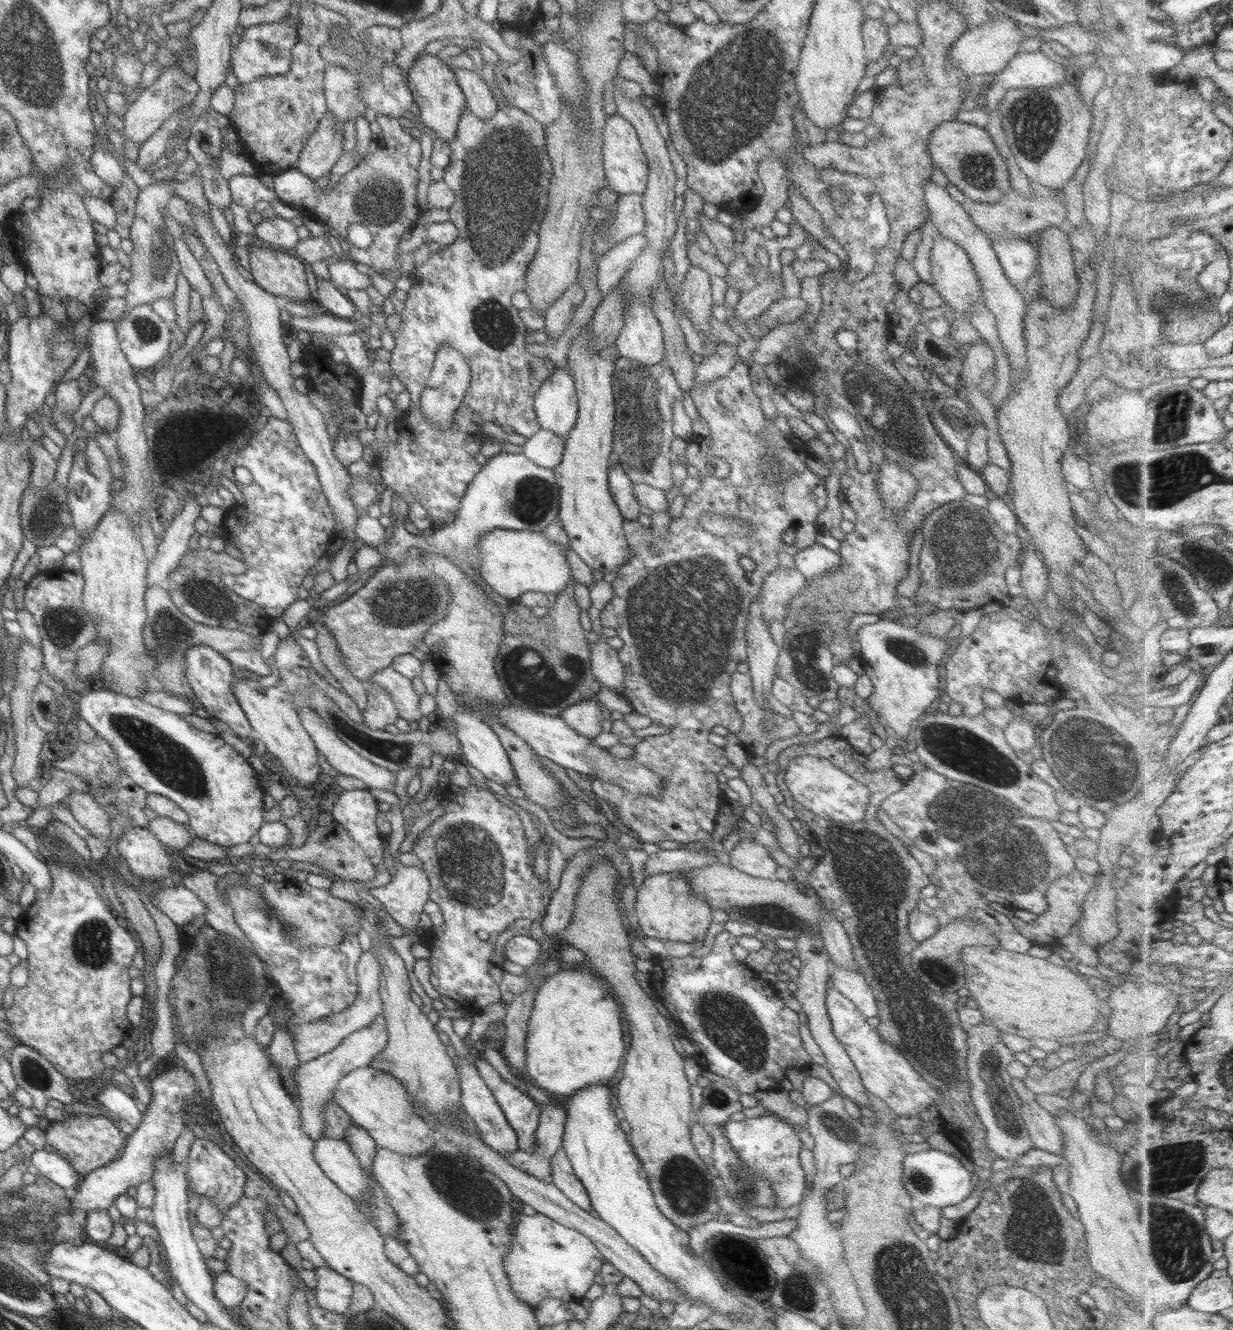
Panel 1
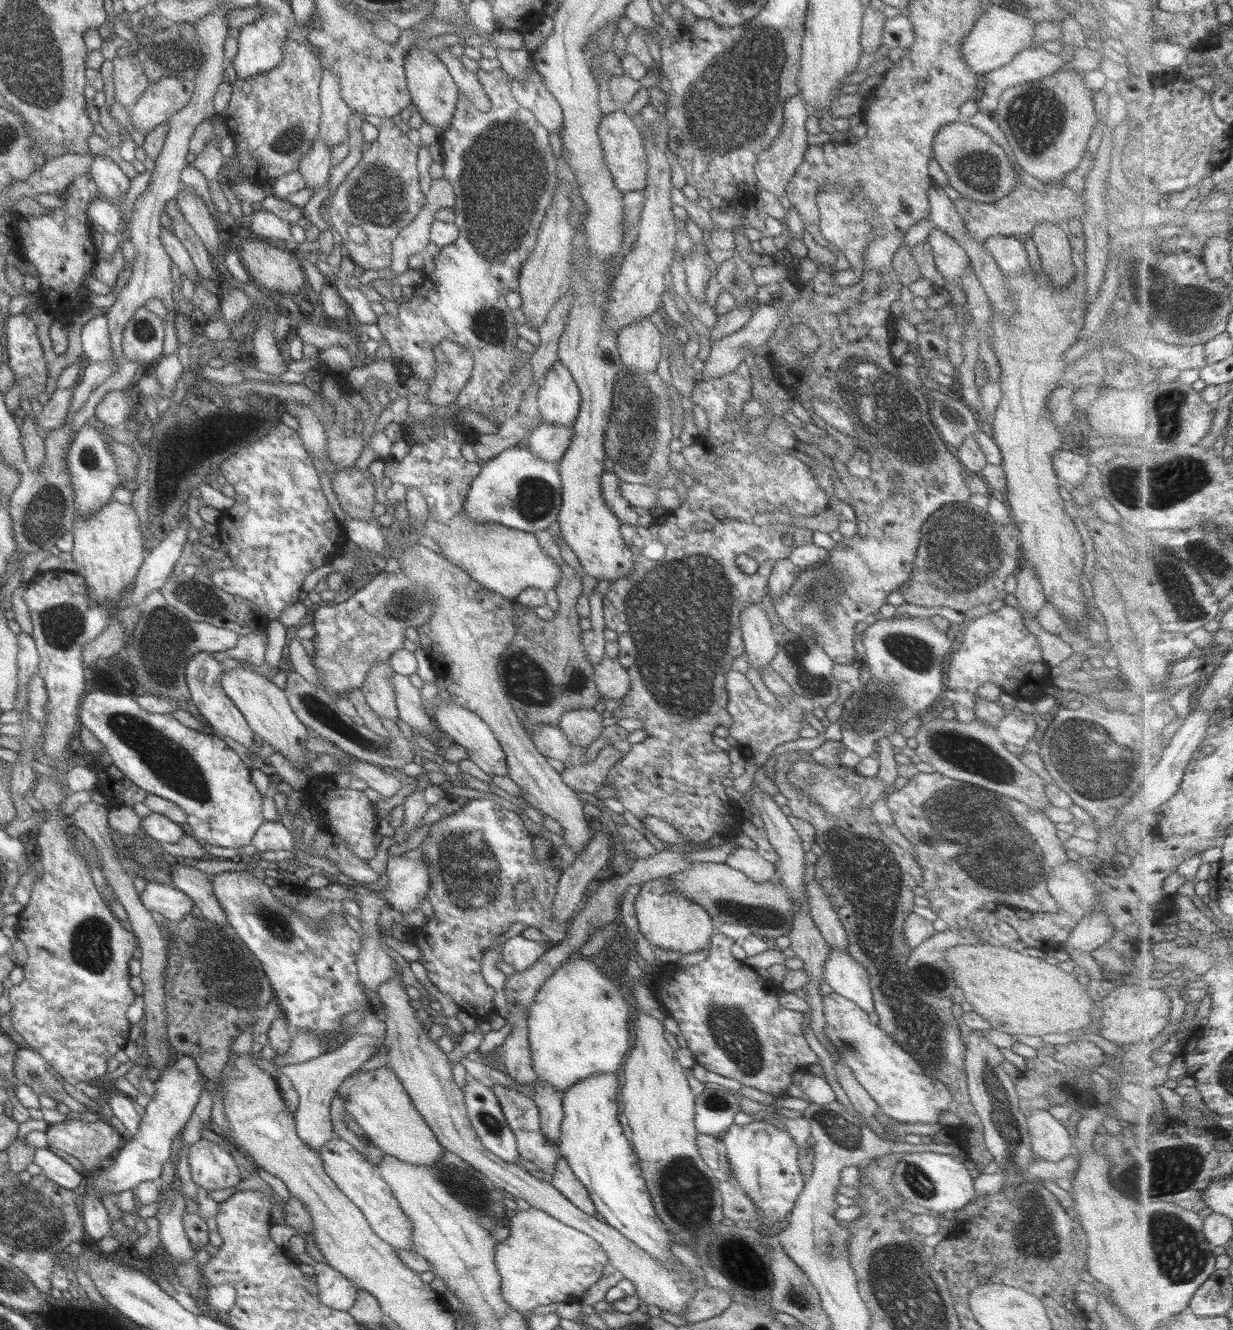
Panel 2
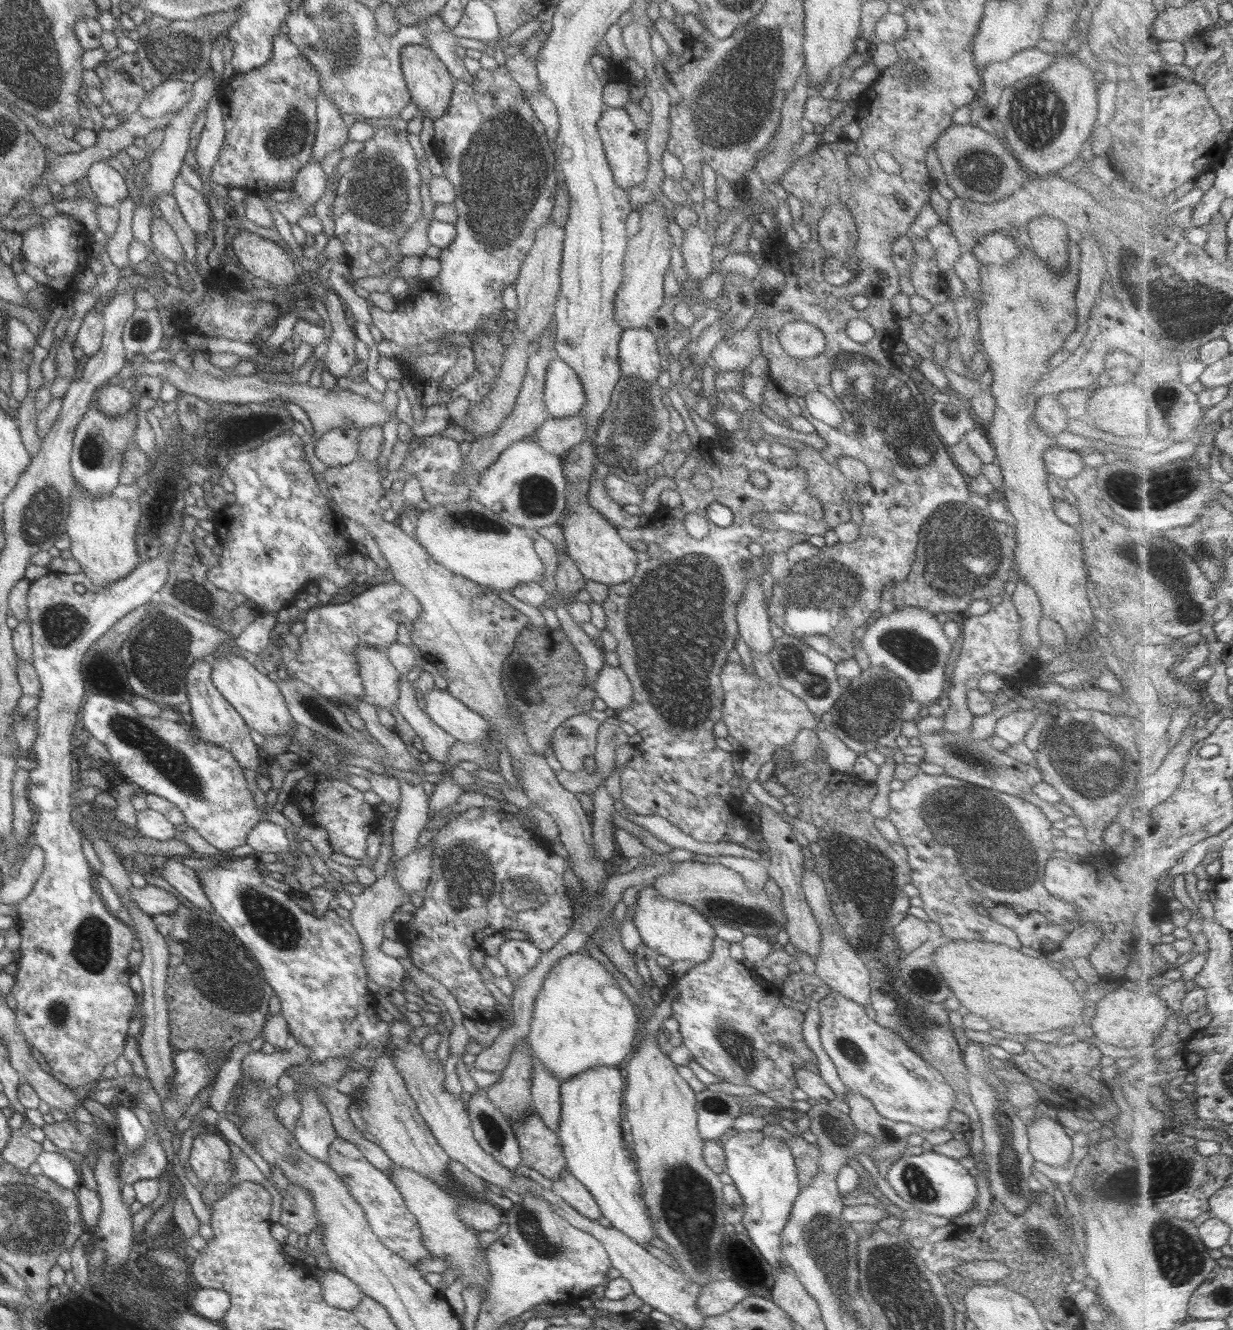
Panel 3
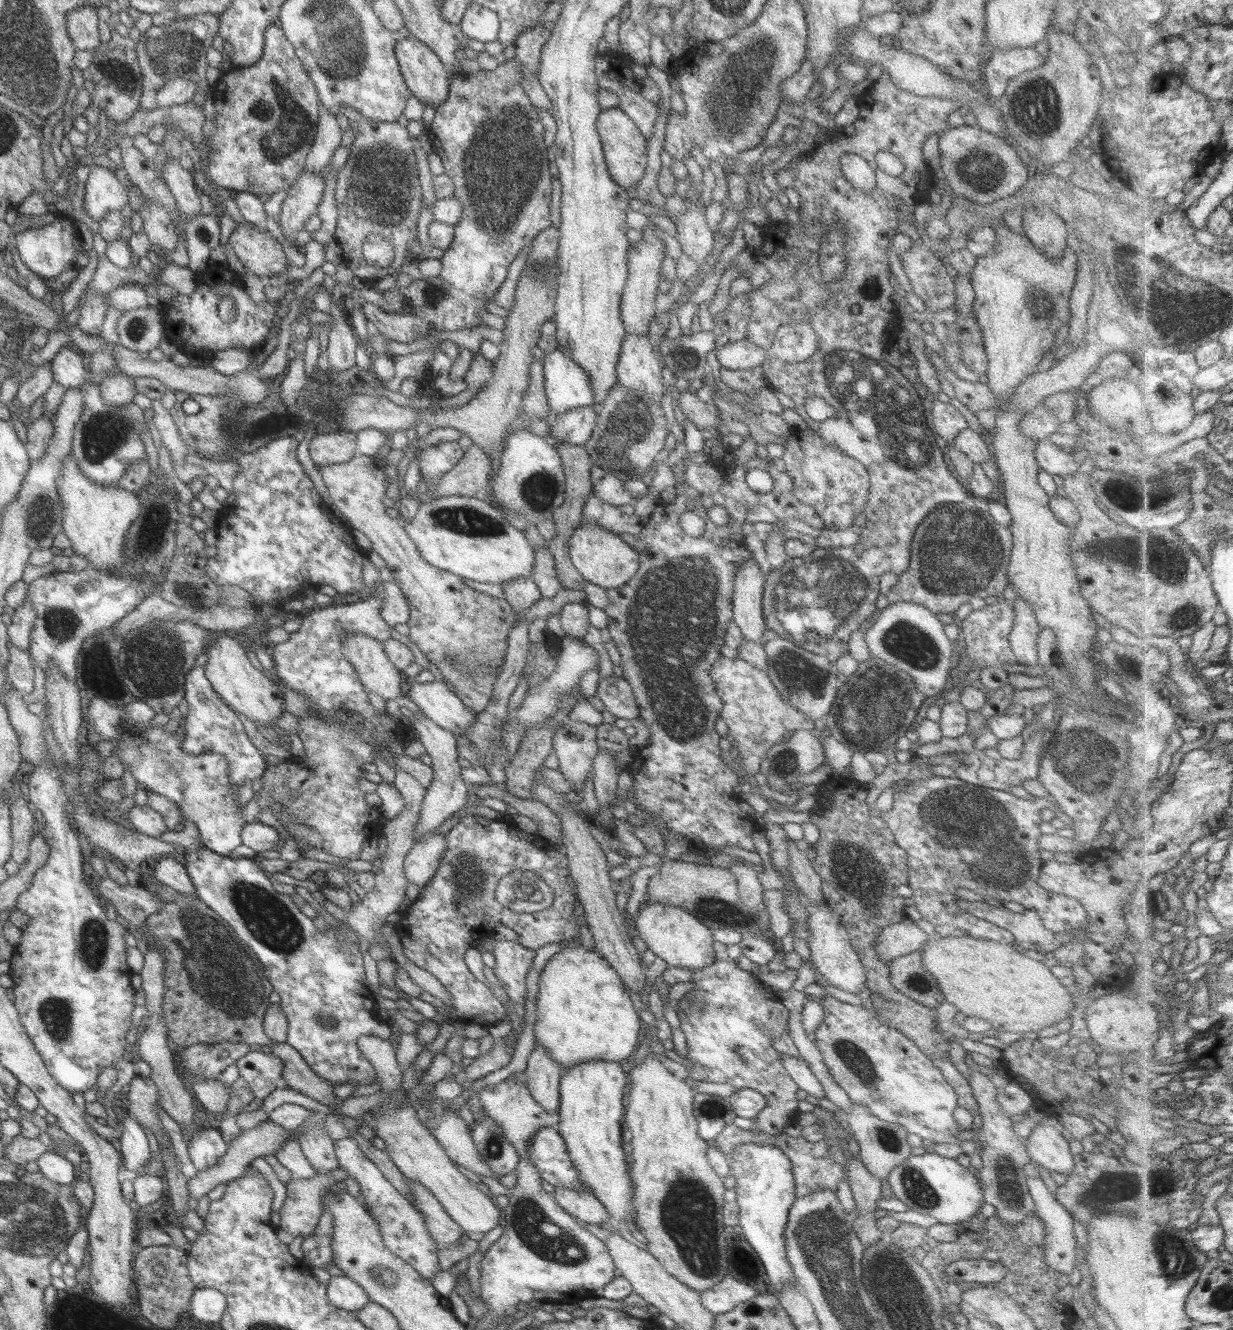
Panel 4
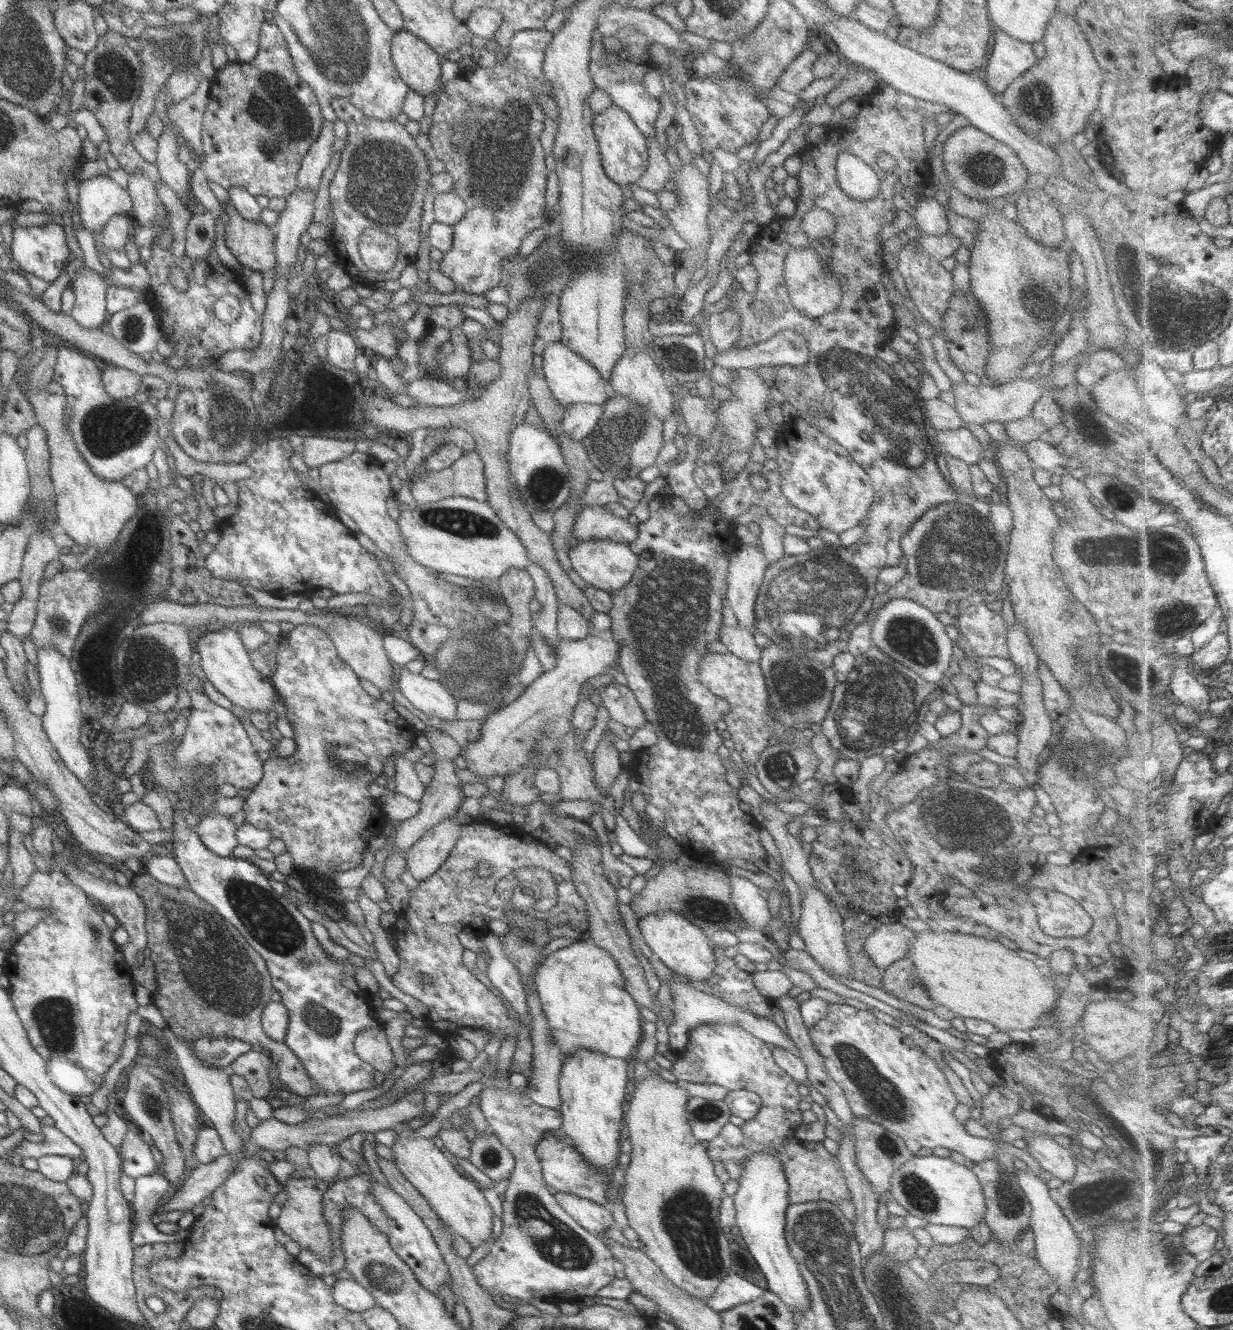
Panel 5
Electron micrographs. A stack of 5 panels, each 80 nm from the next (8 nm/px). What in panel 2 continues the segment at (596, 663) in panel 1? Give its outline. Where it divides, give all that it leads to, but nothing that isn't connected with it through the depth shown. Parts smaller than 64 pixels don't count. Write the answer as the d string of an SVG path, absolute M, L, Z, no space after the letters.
M606 655L592 668L592 679L600 696L611 700L621 699L629 688L627 672L615 659Z

